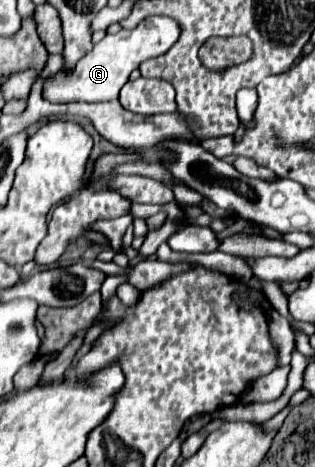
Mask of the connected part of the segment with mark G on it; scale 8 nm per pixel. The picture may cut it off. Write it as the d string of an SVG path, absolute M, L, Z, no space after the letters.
M166 16L144 18L134 30L120 30L118 34L104 36L90 54L86 54L72 70L60 70L42 80L42 96L48 102L104 102L116 100L120 88L130 78L132 70L144 60L160 56L170 50L178 40L180 26Z

